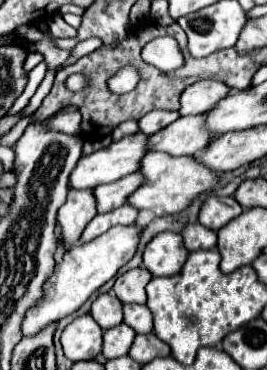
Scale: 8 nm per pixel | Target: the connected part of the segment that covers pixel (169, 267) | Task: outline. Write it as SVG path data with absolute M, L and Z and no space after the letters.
M162 232L154 236L144 248L144 266L152 276L174 276L182 270L188 258L182 236L174 232Z

